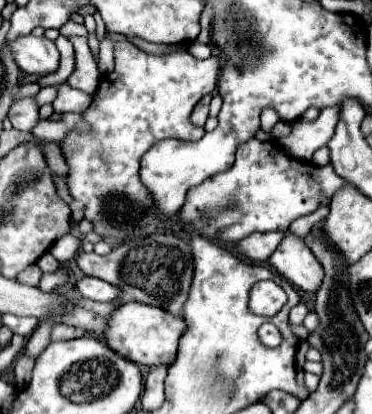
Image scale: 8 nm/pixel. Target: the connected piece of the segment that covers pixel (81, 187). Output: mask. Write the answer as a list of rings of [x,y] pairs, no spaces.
[[[117,41],[115,43],[115,69],[109,75],[101,75],[95,101],[89,105],[89,109],[83,113],[83,121],[87,123],[87,131],[71,131],[63,141],[59,141],[61,153],[69,165],[67,171],[67,187],[69,195],[83,203],[85,207],[85,219],[93,223],[93,231],[105,239],[113,241],[115,245],[131,241],[135,235],[141,233],[141,229],[157,219],[155,203],[149,193],[149,189],[139,179],[139,161],[153,143],[161,139],[187,139],[197,141],[205,135],[203,127],[195,127],[189,119],[193,107],[199,103],[199,99],[207,93],[211,93],[217,87],[217,77],[223,67],[223,55],[215,53],[209,59],[195,59],[187,51],[173,51],[165,55],[151,55],[129,41]]]

